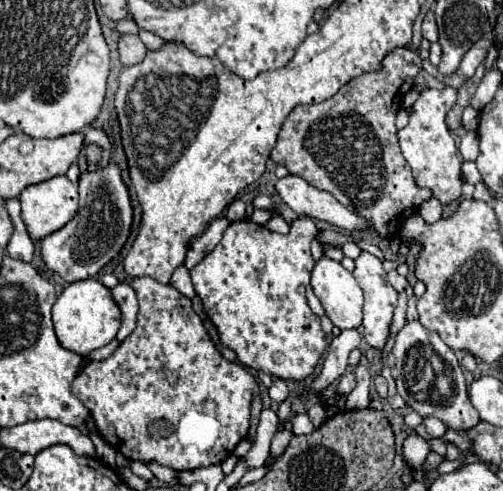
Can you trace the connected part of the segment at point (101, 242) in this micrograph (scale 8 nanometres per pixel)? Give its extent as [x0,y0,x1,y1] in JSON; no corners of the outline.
[42,163,132,283]

